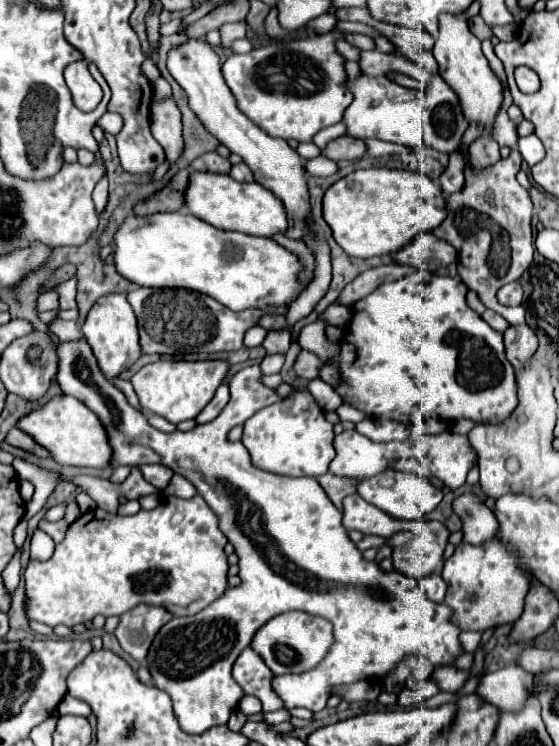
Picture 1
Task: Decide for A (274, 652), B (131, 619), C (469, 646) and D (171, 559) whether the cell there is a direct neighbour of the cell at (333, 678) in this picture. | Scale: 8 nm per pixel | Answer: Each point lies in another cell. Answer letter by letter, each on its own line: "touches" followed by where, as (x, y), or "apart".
A: touches (308, 614)
B: touches (154, 637)
C: touches (460, 643)
D: touches (214, 514)

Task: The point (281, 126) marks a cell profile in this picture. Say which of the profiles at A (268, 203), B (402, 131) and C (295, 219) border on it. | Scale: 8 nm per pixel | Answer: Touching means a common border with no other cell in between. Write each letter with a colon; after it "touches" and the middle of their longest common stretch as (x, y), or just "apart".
A: apart
B: touches (352, 96)
C: touches (243, 112)

